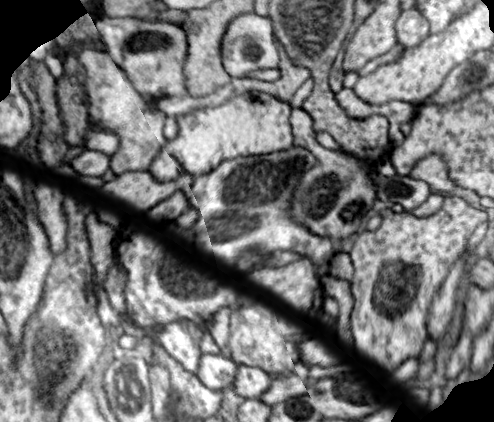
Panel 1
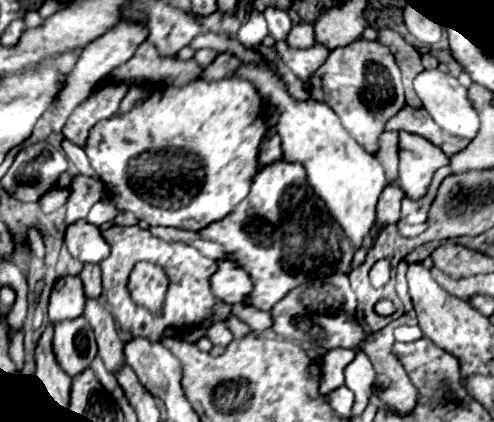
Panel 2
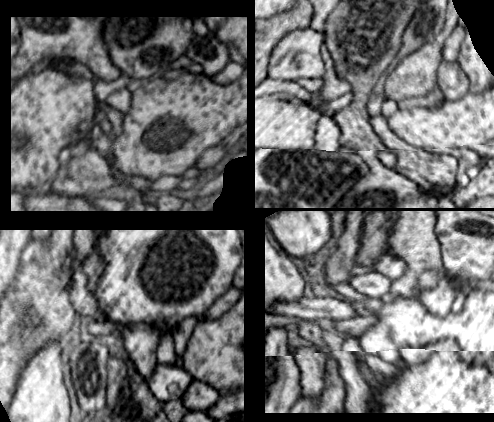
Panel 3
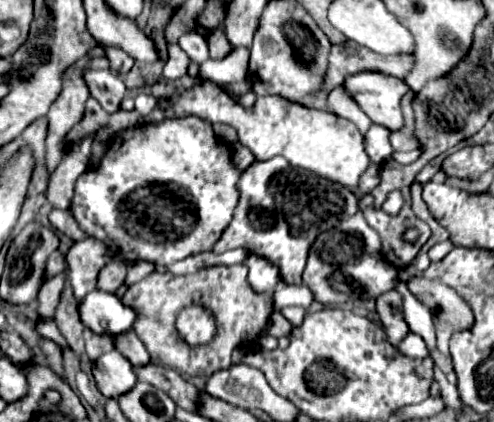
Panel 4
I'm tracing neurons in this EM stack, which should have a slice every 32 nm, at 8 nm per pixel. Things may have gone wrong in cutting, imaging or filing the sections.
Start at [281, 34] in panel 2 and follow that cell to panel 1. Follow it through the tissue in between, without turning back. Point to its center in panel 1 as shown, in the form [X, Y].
[93, 163]

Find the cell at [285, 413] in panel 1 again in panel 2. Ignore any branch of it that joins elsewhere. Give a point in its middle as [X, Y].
[76, 347]

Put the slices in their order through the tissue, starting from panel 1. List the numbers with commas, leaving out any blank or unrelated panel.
1, 3, 4, 2

